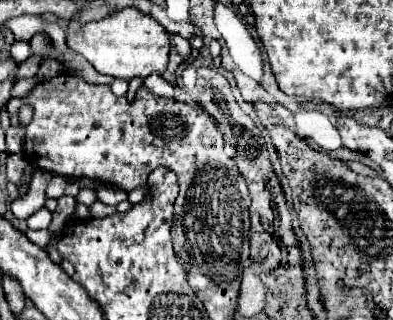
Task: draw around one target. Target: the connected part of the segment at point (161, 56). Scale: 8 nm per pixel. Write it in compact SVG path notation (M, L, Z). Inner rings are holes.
M125 7L119 13L91 23L77 23L71 21L65 29L67 45L81 53L99 73L113 75L119 79L133 79L133 77L149 77L153 73L163 75L169 65L169 37L161 25L155 23L149 15L143 15L135 7Z

